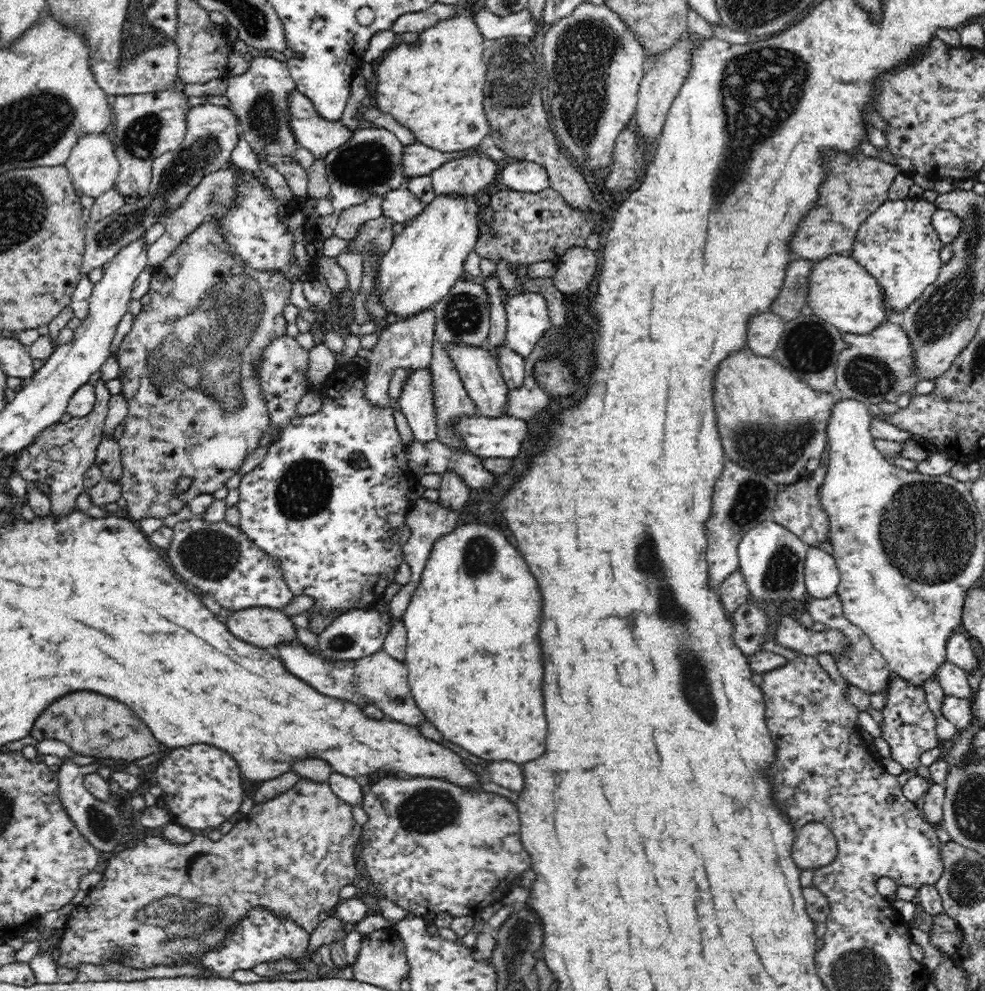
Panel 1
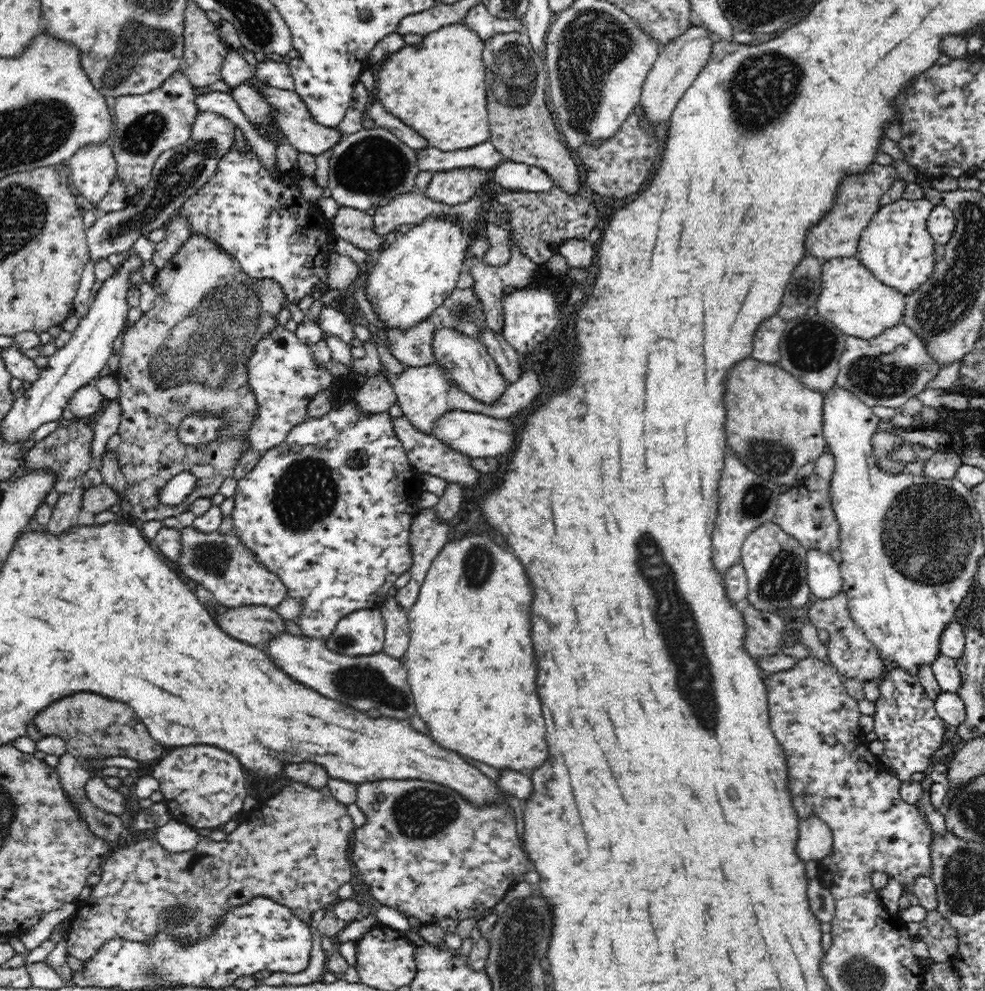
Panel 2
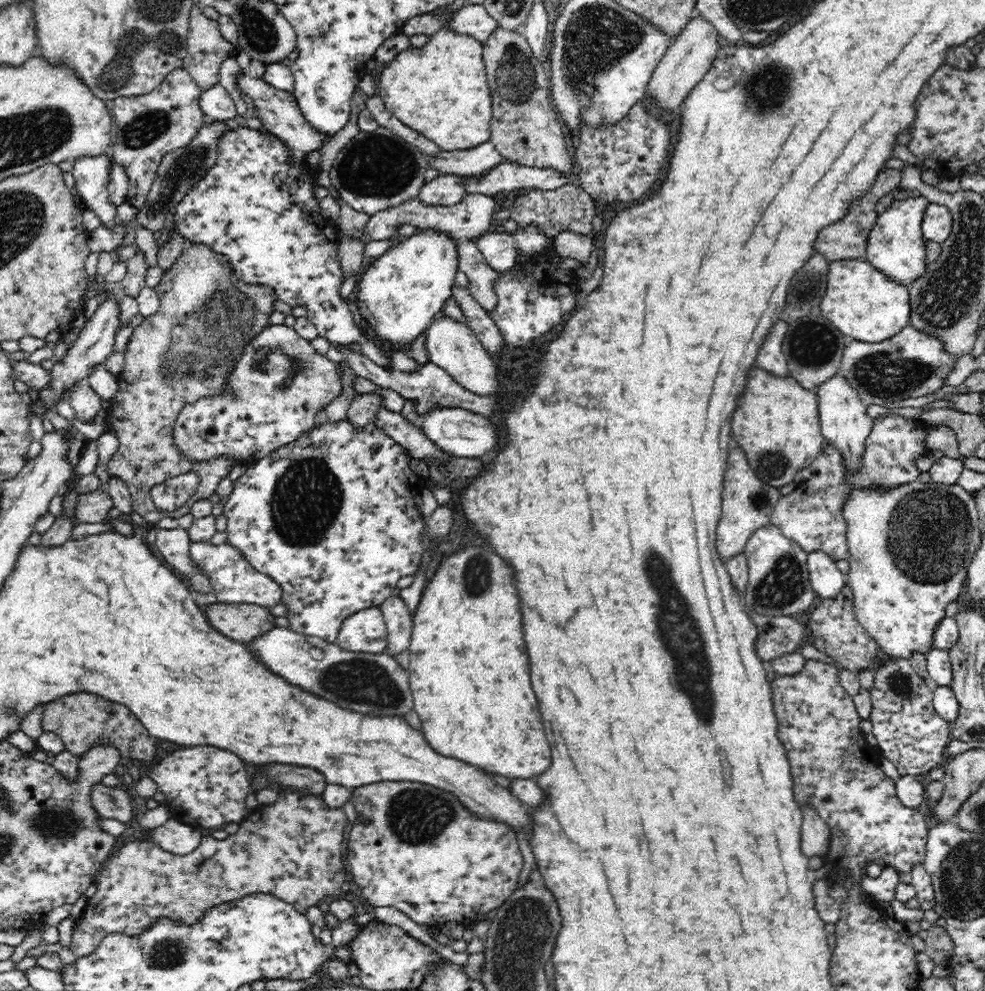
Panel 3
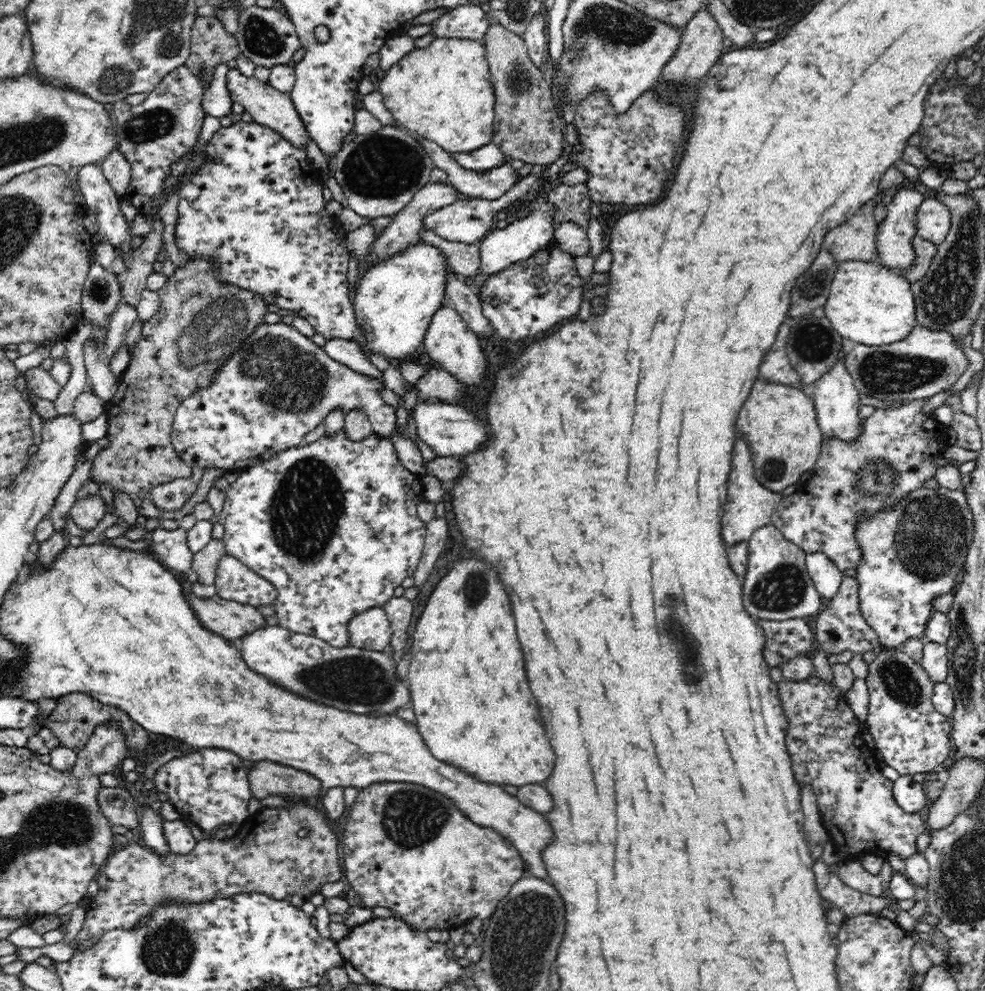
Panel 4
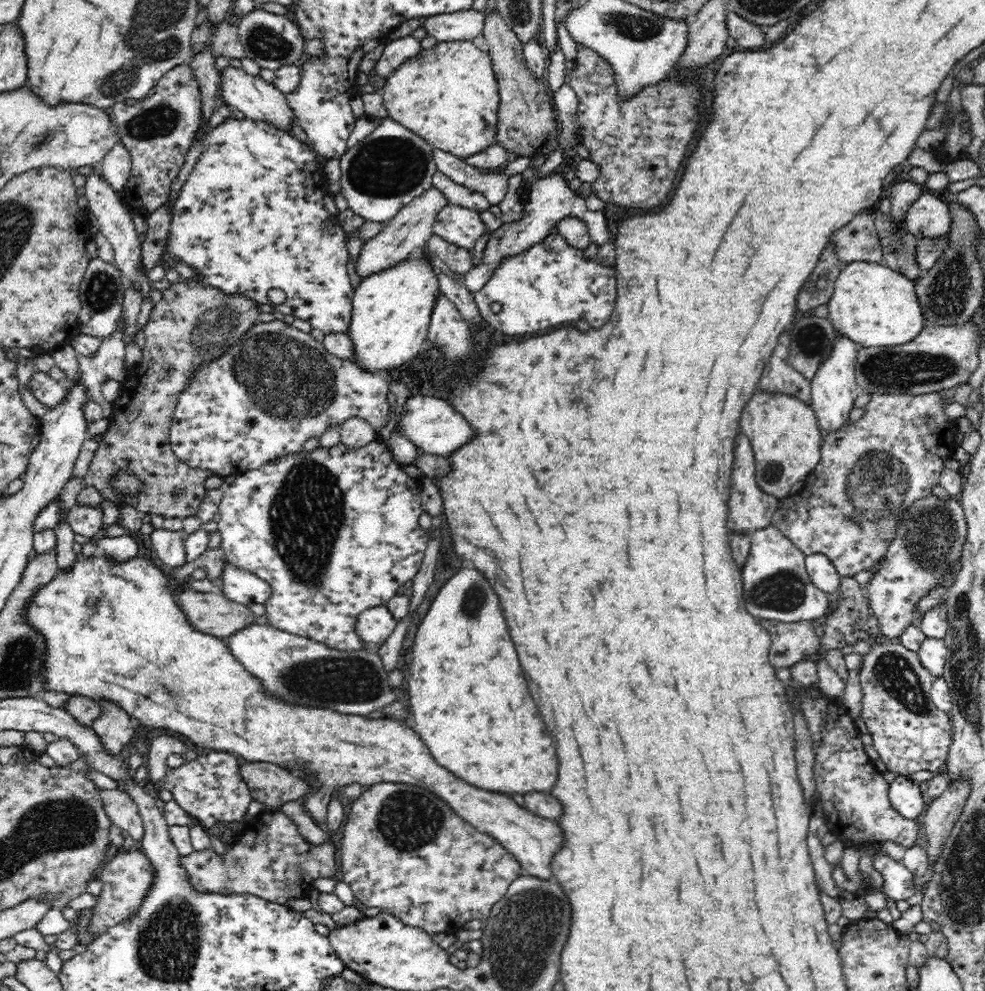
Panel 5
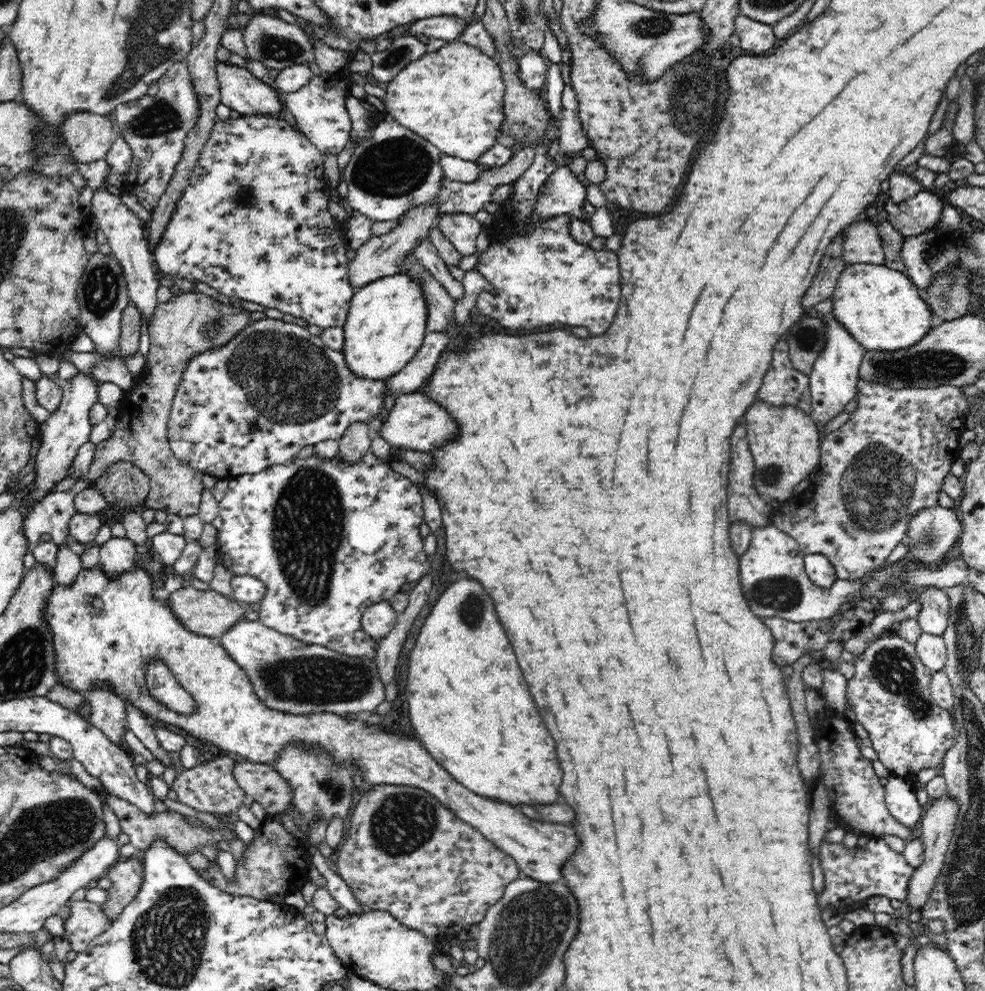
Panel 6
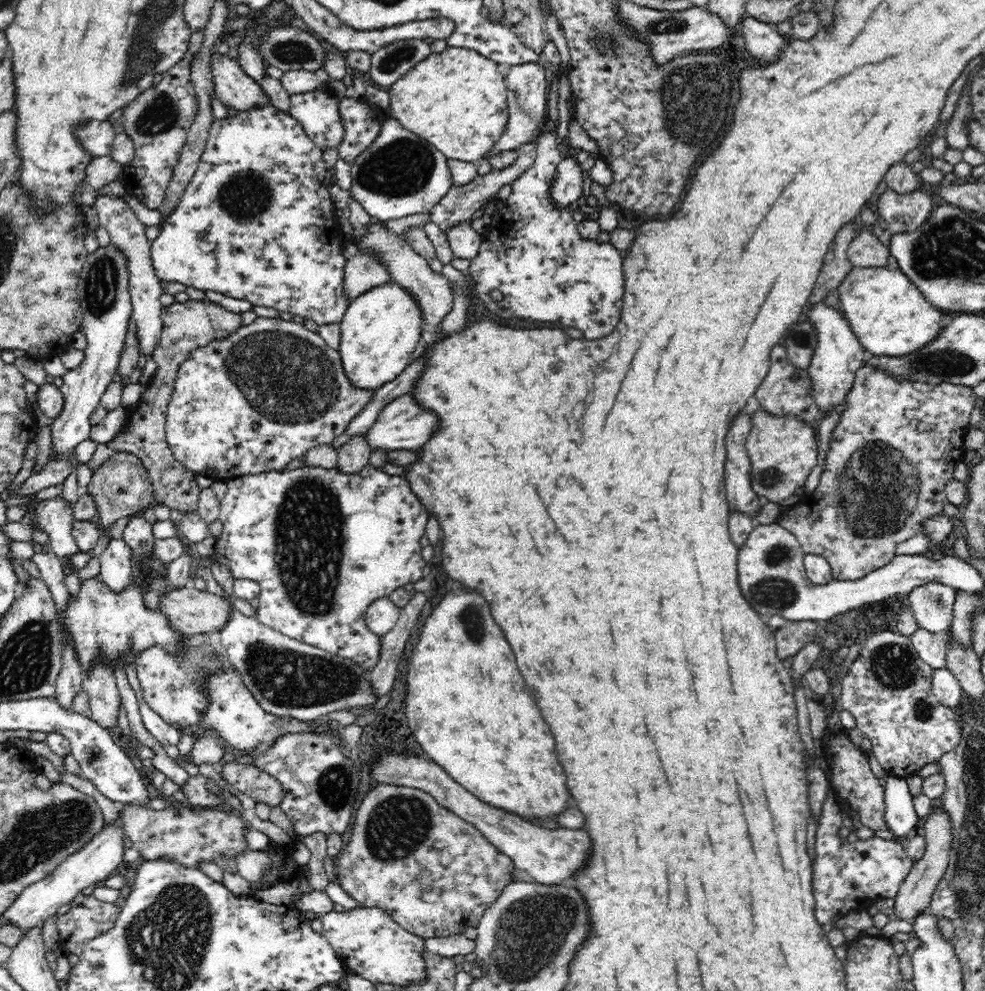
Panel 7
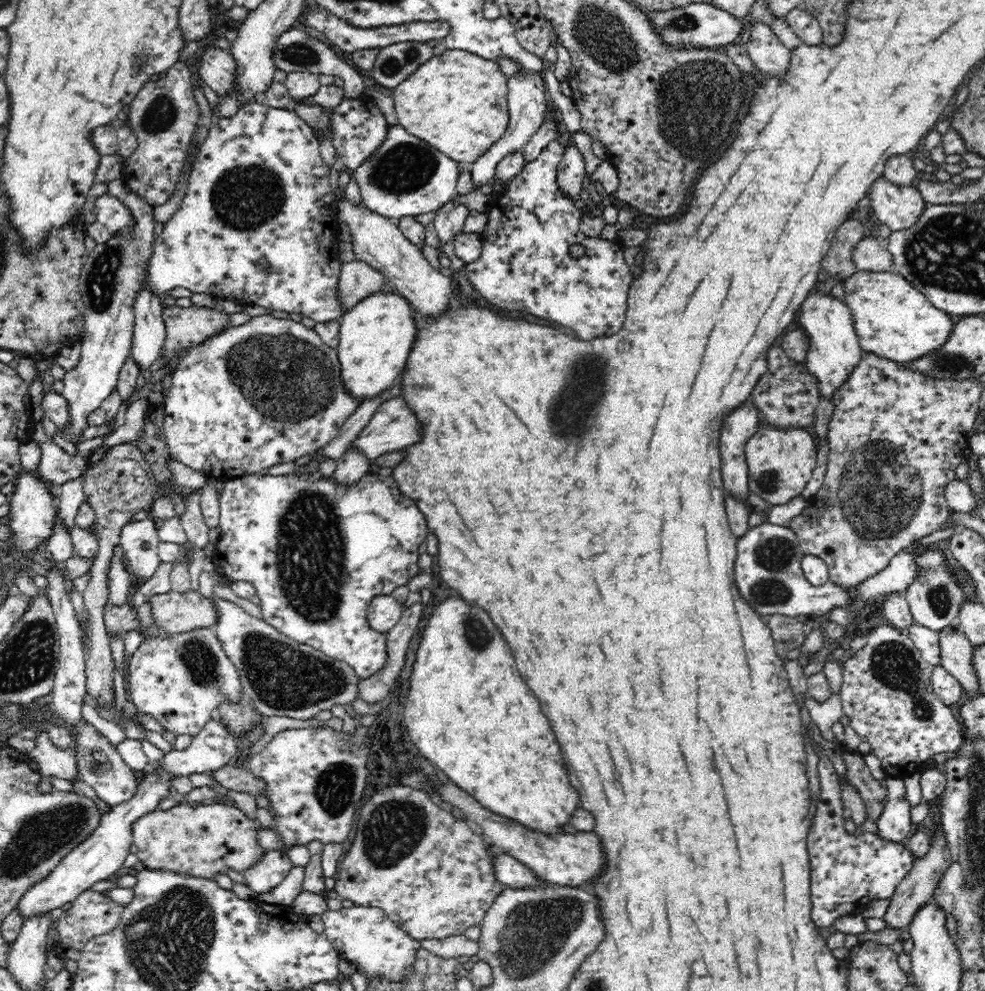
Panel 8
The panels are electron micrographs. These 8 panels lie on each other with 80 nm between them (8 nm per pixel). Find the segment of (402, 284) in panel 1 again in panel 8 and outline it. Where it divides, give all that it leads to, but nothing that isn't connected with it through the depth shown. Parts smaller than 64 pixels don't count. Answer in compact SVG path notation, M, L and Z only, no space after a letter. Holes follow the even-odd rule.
M378 291L341 316L339 343L335 349L342 385L348 395L369 401L399 381L416 336L414 312L402 295Z

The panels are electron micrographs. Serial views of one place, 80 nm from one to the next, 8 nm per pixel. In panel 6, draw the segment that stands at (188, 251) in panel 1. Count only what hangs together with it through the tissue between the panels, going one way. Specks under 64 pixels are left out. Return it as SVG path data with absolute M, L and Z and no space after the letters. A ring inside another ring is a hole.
M203 293L173 295L168 302L159 303L149 322L150 346L143 377L124 390L118 406L118 424L112 436L97 445L87 474L90 486L101 478L109 464L130 461L148 478L151 487L141 510L164 511L182 519L199 514L201 496L205 490L202 477L205 475L190 469L173 456L167 435L170 408L182 372L192 356L226 344L250 323L248 311L224 305Z

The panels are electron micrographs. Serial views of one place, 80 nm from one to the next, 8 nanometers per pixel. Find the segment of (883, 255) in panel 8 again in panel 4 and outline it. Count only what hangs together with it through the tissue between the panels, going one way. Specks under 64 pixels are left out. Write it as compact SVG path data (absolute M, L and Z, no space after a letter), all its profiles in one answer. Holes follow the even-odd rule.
M876 200L868 201L844 225L828 232L822 248L829 250L834 260L861 260L874 263L878 260L876 243L877 224L874 221Z

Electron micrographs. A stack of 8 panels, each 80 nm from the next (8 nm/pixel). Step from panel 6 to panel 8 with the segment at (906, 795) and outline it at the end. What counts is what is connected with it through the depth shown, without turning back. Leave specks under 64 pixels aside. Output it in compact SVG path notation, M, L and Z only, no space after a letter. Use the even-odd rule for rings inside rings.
M887 776L886 788L888 789L887 803L876 820L876 835L886 841L905 843L912 830L912 824L904 781Z

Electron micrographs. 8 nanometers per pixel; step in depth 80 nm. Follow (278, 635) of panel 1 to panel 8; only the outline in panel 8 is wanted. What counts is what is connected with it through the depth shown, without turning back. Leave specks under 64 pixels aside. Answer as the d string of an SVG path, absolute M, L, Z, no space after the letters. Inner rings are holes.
M199 592L155 594L148 600L153 626L163 634L188 632L194 628L208 628L216 622L216 607L212 599Z

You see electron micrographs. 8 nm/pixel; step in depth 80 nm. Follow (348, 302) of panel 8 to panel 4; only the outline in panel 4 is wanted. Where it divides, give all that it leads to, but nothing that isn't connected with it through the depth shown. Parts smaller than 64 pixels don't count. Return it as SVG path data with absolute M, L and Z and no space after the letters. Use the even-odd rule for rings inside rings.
M428 183L423 189L416 192L412 197L412 200L410 200L400 212L397 212L391 217L390 224L380 232L380 235L376 236L374 243L370 245L370 248L367 248L366 264L373 267L379 262L399 255L412 245L424 242L421 237L421 232L425 230L423 222L426 216L439 208L454 204L456 201L456 189L454 189L452 185L446 185L444 183Z

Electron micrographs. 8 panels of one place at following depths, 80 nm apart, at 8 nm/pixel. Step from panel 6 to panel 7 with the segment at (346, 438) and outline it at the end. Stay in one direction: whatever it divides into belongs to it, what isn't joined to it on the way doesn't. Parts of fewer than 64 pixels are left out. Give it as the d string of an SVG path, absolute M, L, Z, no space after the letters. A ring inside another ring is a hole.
M363 435L354 437L337 452L337 470L347 476L356 476L369 464L371 450Z

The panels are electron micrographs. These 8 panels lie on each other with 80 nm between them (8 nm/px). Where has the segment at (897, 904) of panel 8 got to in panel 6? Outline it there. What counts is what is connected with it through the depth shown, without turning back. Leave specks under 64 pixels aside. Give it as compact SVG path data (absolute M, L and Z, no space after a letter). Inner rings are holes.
M948 795L940 799L935 799L935 801L924 810L923 817L920 821L922 827L920 838L924 845L924 860L920 866L914 868L915 871L912 876L910 876L908 886L906 886L906 898L900 900L901 904L906 905L906 909L908 909L911 915L921 910L936 884L937 876L941 873L942 867L944 866L945 854L953 837L956 814L956 801L950 799Z

